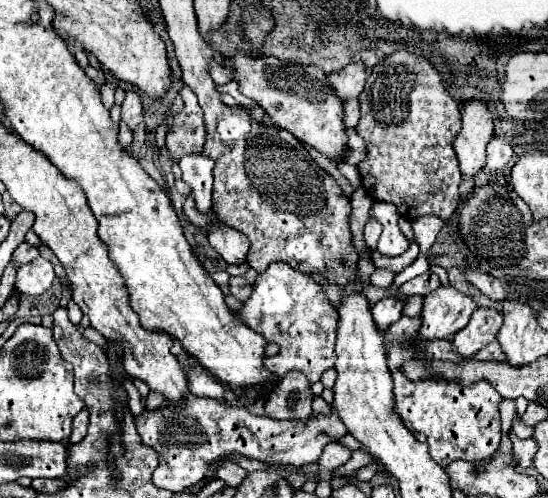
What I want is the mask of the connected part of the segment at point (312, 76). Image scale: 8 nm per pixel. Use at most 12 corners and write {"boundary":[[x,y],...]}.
{"boundary":[[231,57],[239,91],[339,163],[343,101],[319,67]]}

